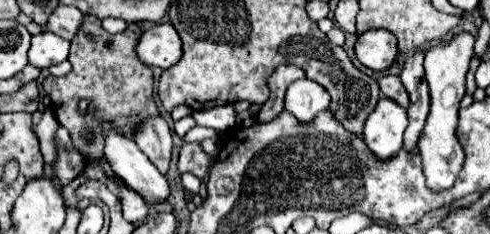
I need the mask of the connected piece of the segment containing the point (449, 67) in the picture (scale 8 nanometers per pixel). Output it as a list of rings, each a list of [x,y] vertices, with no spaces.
[[[462,32],[462,34],[456,34],[446,44],[432,46],[424,58],[424,70],[426,70],[426,80],[430,84],[430,92],[432,92],[430,94],[432,104],[430,104],[430,114],[428,114],[428,120],[426,120],[426,126],[424,126],[418,146],[420,146],[420,154],[422,154],[426,184],[434,192],[450,188],[454,184],[454,180],[458,178],[458,172],[464,162],[464,152],[456,140],[456,124],[458,124],[460,100],[466,90],[464,78],[466,78],[468,64],[472,58],[472,48],[474,48],[474,36],[470,32]]]

